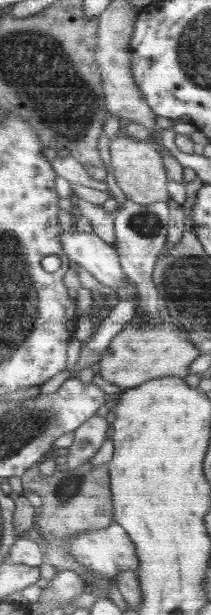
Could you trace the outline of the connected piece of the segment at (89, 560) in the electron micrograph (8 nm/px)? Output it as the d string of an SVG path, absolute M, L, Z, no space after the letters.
M111 523L106 529L79 533L64 544L78 563L106 579L112 580L122 571L133 571L136 574L141 564L137 556L137 546L133 544L129 533L126 533L126 530L118 523Z

